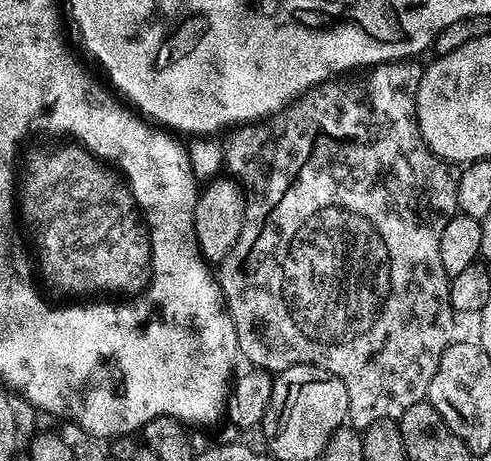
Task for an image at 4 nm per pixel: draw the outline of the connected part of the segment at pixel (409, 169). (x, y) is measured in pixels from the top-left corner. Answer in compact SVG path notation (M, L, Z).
M416 59L387 61L385 65L378 65L369 68L367 71L360 71L355 75L333 77L332 80L324 81L322 84L316 86L315 89L309 89L307 93L303 93L302 96L296 101L293 101L292 104L281 113L277 113L259 123L253 124L251 127L237 128L235 132L231 134L233 137L230 138L229 141L226 141L226 148L224 150L224 164L227 172L235 178L244 194L244 222L242 223L242 229L238 235L238 239L234 243L234 247L218 265L218 269L220 269L218 284L222 294L222 301L226 306L228 316L232 318L232 326L236 332L235 348L238 350L239 356L241 353L241 355L248 360L247 364L249 366L258 369L267 369L268 372L273 375L287 369L289 365L313 365L319 369L330 371L330 375L338 375L338 379L342 379L342 383L346 383L348 421L350 422L351 428L357 431L363 431L367 425L374 423L378 419L396 421L409 407L414 407L414 403L425 400L428 395L428 388L430 387L430 379L434 379L442 355L447 351L449 345L452 344L454 338L457 336L456 321L458 321L458 315L452 310L452 304L450 303L450 291L448 290L450 278L446 267L442 267L442 251L438 251L438 243L442 243L442 231L446 227L446 223L451 217L455 217L458 212L456 207L457 174L449 162L443 161L441 157L434 156L420 137L420 128L416 122L416 92L418 91L418 83L422 79L422 75L425 71L425 66L423 64L419 65L420 63L421 62Z

